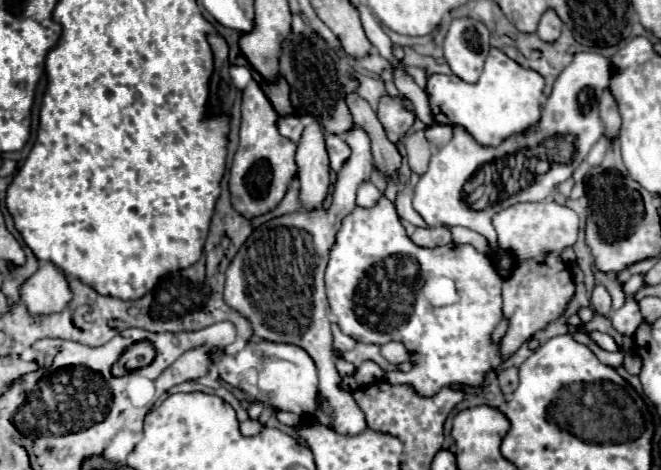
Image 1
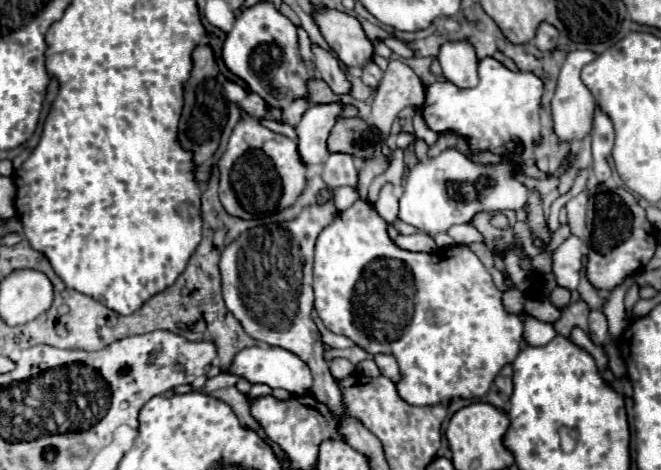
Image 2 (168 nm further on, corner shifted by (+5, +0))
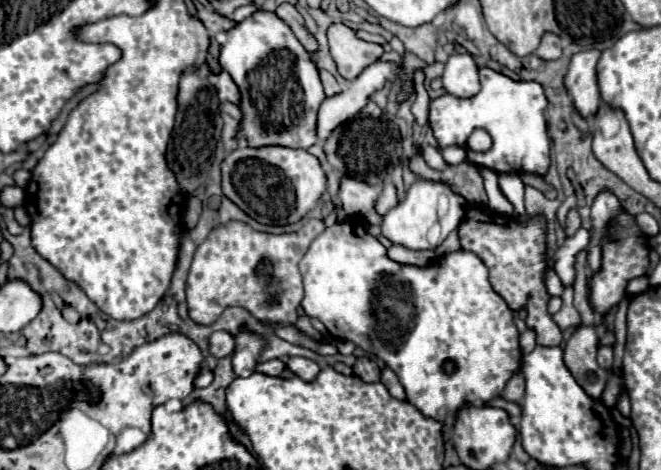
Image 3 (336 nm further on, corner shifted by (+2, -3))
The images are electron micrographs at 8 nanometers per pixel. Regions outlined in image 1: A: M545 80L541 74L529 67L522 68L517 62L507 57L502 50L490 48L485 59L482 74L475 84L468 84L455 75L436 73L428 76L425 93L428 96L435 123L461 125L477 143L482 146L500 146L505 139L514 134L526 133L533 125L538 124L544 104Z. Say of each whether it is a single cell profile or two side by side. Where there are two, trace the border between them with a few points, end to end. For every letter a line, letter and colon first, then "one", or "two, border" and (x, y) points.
A: one

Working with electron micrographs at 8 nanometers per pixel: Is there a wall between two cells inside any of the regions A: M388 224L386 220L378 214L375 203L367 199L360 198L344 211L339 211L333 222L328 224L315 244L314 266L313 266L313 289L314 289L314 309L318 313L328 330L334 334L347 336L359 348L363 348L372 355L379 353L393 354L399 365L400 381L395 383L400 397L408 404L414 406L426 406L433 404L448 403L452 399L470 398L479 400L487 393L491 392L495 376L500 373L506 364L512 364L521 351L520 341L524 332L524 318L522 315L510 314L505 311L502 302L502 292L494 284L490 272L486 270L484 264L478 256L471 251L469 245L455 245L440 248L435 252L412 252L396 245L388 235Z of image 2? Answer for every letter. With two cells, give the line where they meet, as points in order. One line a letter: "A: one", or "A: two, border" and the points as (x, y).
A: one

